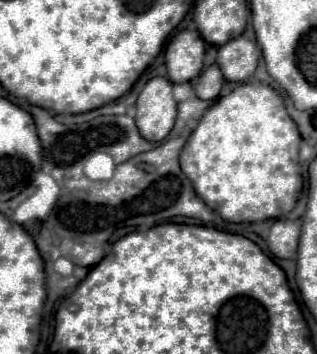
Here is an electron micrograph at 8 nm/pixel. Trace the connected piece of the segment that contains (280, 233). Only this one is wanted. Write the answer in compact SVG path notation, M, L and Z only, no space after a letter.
M278 219L272 225L266 243L268 243L270 253L276 255L278 259L294 259L296 249L298 249L298 237L300 237L300 223L298 221Z

